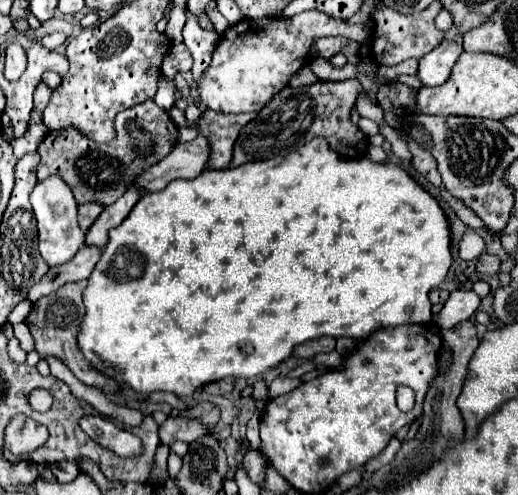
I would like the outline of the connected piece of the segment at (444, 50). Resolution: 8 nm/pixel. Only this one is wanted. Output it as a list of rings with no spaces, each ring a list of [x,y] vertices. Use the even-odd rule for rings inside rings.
[[[442,41],[438,47],[434,47],[430,53],[426,53],[420,59],[416,77],[420,79],[420,83],[424,87],[438,87],[438,85],[446,83],[446,79],[450,77],[452,67],[458,61],[462,51],[464,49],[458,43]]]

